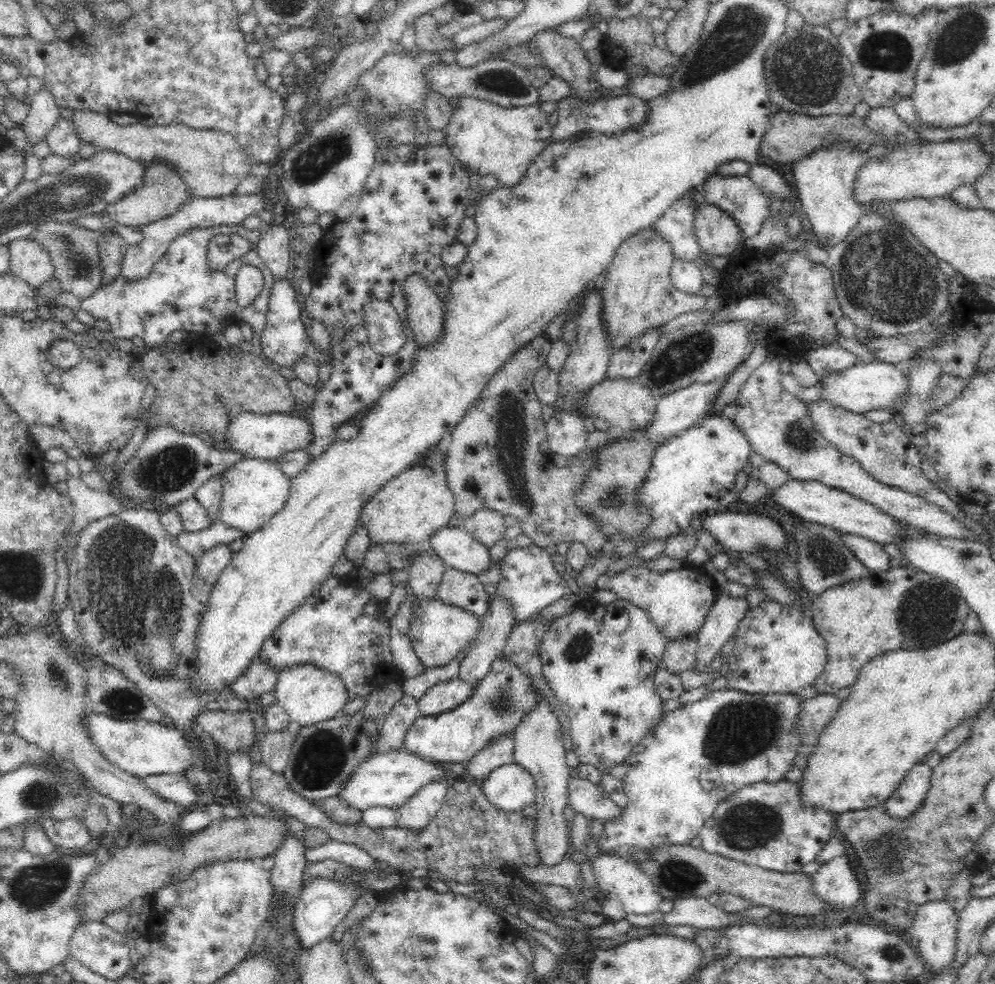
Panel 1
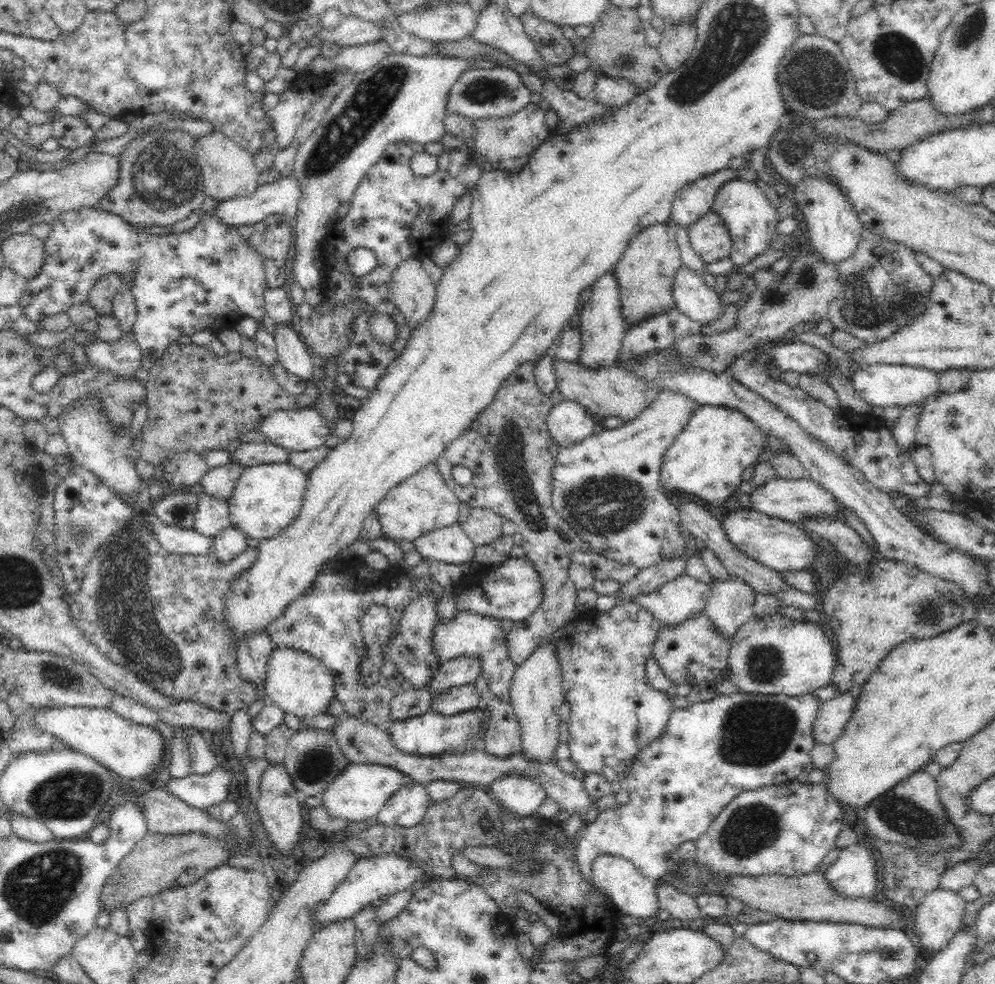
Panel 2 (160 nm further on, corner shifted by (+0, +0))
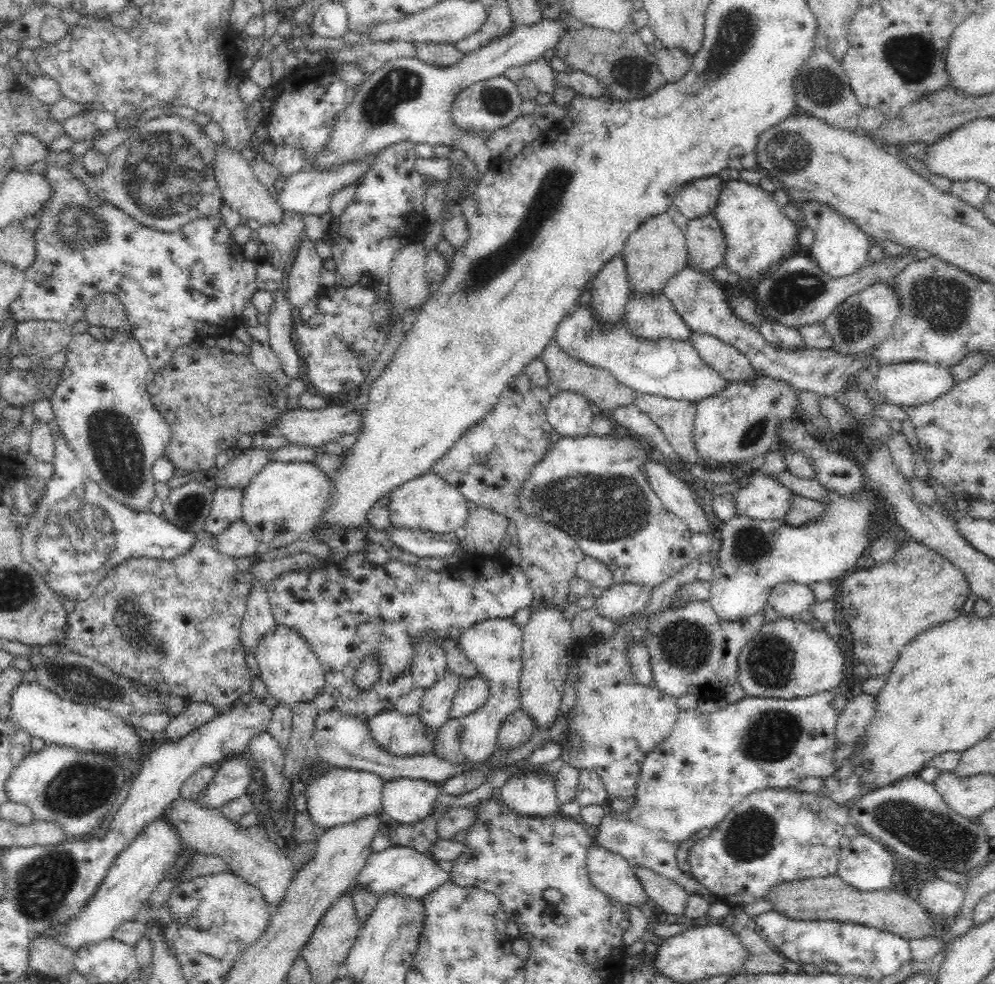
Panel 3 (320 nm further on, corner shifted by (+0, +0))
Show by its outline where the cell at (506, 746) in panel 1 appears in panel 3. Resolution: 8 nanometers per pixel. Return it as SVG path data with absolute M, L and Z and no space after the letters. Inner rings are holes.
M521 708L515 710L500 725L497 744L505 750L518 748L520 744L526 744L530 740L536 727L537 724L527 712L524 712Z

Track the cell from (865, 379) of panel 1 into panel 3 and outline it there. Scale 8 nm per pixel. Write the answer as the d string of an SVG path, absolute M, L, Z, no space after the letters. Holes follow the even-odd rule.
M924 361L879 365L873 383L874 389L886 396L888 404L896 404L903 408L932 402L947 393L956 384L951 367Z

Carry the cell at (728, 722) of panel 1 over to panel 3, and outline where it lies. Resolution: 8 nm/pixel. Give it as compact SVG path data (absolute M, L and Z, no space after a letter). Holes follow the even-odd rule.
M837 690L822 691L791 699L747 696L713 713L703 713L698 709L680 710L670 736L655 746L642 762L634 796L637 802L626 813L612 810L604 815L591 844L621 854L631 866L645 866L676 881L686 892L715 902L714 894L698 883L696 877L686 875L679 867L675 854L680 843L702 828L722 822L749 794L764 789L787 789L795 787L803 778L827 778L835 774L838 767L834 756L840 747L835 735L838 712L833 701L836 693Z

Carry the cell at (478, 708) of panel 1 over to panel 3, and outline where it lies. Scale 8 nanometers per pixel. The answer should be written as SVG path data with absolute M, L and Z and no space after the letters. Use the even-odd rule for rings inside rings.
M395 708L380 710L369 718L368 729L374 745L395 756L426 754L432 750L436 731L426 733L426 727L416 714L402 714Z

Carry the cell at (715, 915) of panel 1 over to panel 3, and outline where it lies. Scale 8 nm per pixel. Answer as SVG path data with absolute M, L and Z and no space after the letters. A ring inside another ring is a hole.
M632 865L634 874L642 883L642 888L650 900L650 903L660 911L681 916L686 906L686 900L690 895L676 881L670 880L645 866Z

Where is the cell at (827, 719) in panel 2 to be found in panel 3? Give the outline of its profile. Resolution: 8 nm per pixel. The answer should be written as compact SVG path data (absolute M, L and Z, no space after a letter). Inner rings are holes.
M865 692L852 700L847 699L846 707L838 713L836 723L835 735L840 745L856 744L864 736L877 711L876 701L876 695Z

